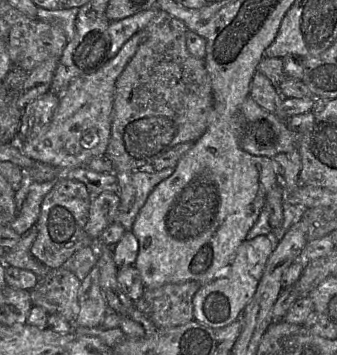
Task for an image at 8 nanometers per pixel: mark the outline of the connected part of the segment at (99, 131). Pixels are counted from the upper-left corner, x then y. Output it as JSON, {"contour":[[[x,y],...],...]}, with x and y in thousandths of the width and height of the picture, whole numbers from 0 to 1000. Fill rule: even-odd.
{"contour":[[[424,82],[285,203],[223,223],[178,273],[175,299],[136,372],[98,394],[50,403],[62,428],[101,454],[148,462],[187,482],[258,470],[273,448],[309,439],[329,386],[344,228],[430,107],[433,87]]]}

